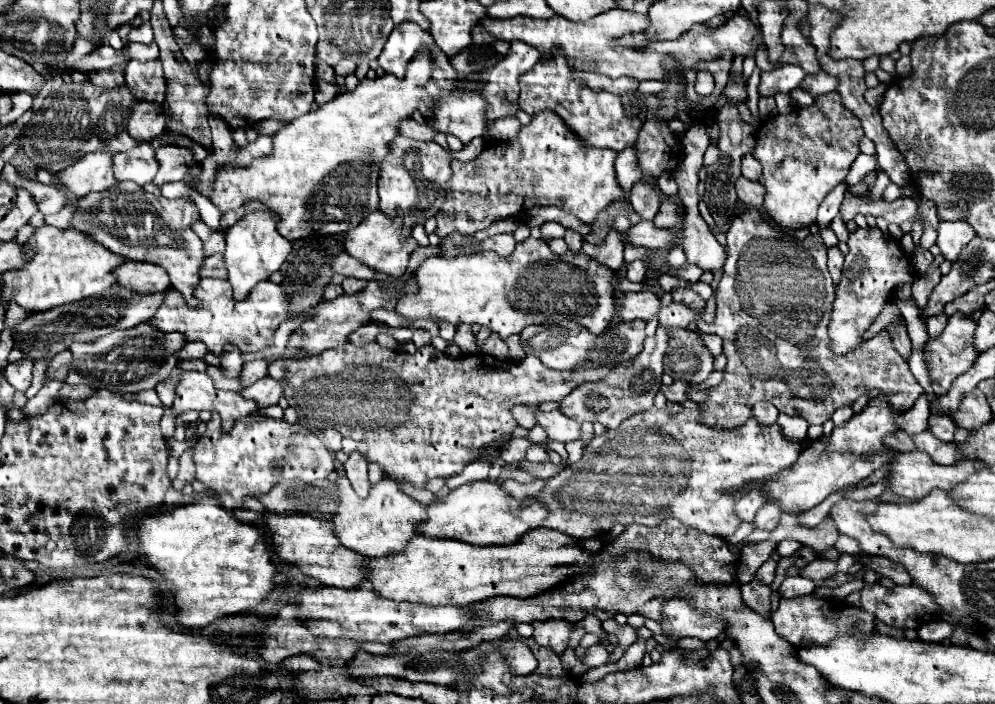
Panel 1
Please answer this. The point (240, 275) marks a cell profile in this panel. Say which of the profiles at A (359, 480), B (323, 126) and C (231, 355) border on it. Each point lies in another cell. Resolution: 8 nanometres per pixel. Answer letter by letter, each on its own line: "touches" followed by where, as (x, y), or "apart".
A: apart
B: touches (278, 224)
C: apart

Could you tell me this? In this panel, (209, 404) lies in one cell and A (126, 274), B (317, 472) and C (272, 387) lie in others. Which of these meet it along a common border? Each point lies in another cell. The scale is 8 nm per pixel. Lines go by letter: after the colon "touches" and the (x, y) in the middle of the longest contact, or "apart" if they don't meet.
A: apart
B: touches (221, 422)
C: touches (250, 399)

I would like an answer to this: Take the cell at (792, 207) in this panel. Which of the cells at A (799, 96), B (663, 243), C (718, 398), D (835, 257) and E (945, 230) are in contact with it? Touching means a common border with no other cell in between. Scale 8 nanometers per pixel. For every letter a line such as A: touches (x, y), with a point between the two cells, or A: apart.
A: touches (806, 105)
B: apart
C: touches (774, 221)
D: apart
E: apart

